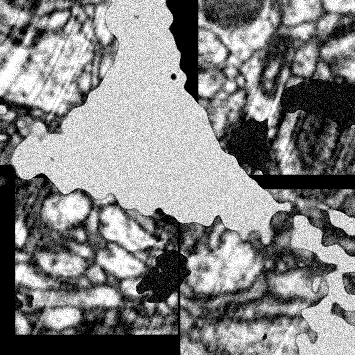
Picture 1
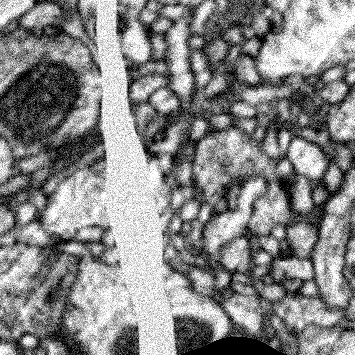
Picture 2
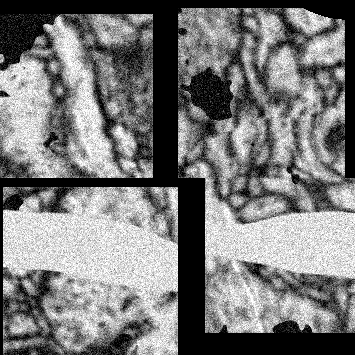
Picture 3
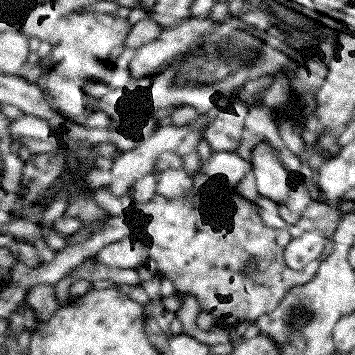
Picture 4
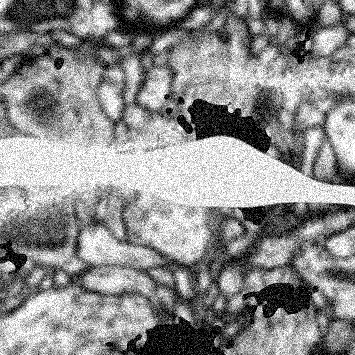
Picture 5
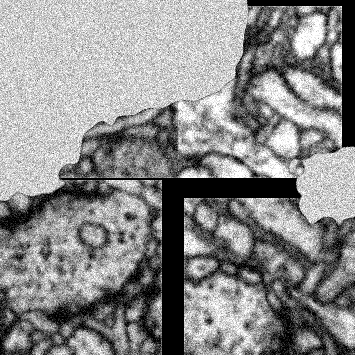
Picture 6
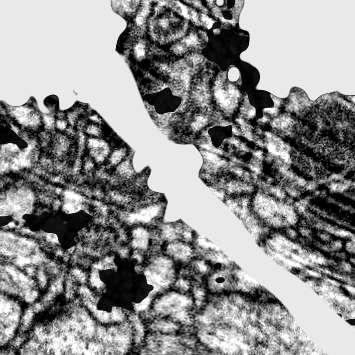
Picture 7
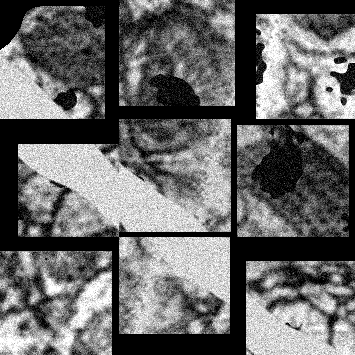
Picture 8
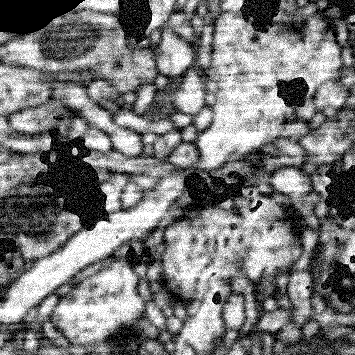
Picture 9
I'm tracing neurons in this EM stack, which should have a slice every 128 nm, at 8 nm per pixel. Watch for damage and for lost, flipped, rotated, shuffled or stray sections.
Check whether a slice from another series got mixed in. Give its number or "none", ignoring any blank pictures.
8

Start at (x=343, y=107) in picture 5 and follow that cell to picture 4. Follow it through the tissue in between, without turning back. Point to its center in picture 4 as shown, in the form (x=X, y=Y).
(x=271, y=176)

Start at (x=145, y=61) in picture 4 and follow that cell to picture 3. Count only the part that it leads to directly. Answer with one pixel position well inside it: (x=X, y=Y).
(x=280, y=137)

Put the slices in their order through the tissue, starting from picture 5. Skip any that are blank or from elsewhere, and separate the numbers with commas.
5, 7, 1, 2, 9, 3, 6, 4

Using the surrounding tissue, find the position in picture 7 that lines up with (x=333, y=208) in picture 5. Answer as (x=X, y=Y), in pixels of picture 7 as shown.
(x=19, y=238)

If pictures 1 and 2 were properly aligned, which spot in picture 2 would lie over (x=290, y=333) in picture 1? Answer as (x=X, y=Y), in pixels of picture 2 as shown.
(x=23, y=260)

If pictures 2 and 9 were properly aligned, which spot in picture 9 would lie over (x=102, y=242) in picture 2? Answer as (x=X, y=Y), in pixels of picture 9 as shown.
(x=128, y=331)

